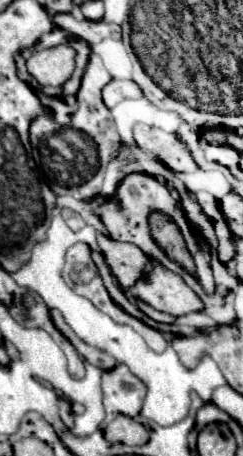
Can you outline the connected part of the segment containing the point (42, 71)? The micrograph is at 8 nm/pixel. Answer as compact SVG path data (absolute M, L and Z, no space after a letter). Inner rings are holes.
M69 43L41 49L27 59L27 71L41 83L61 87L73 73L75 49Z

